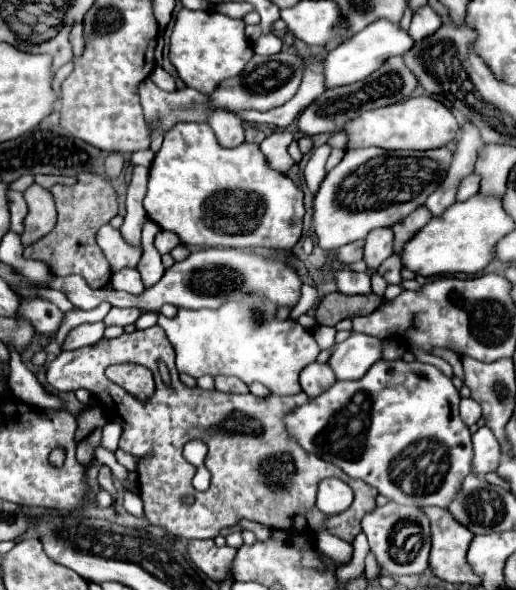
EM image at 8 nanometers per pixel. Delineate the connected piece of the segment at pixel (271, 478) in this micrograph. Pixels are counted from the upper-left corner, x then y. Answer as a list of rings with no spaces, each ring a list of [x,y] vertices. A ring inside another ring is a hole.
[[[160,326],[134,330],[132,334],[124,332],[120,338],[102,338],[86,348],[60,352],[52,362],[48,362],[46,378],[56,392],[76,392],[78,388],[86,388],[110,414],[116,412],[114,418],[120,420],[122,426],[120,448],[138,458],[138,488],[146,518],[150,524],[166,528],[172,536],[188,540],[216,538],[222,528],[234,526],[238,518],[246,518],[280,530],[290,530],[292,524],[302,520],[302,528],[296,530],[304,530],[308,526],[310,530],[316,530],[324,526],[334,536],[352,542],[360,532],[360,520],[364,514],[376,508],[374,498],[378,492],[372,486],[358,482],[344,470],[338,470],[338,466],[308,454],[302,446],[298,446],[298,442],[294,442],[294,438],[290,438],[284,418],[290,410],[308,402],[304,392],[296,396],[270,394],[266,398],[258,398],[250,392],[224,394],[218,390],[188,388],[178,380],[174,352]],[[158,358],[166,358],[166,366],[172,372],[170,386],[164,386],[160,380]],[[118,362],[136,362],[152,370],[156,392],[148,402],[132,398],[132,394],[126,394],[126,390],[104,376],[104,370]],[[192,438],[200,438],[208,444],[204,466],[212,474],[212,484],[206,492],[198,492],[192,486],[196,466],[186,462],[182,456],[182,446]],[[332,476],[348,482],[354,490],[354,502],[348,510],[334,518],[326,518],[316,510],[314,500],[318,484]],[[180,490],[184,490],[184,494],[180,494]],[[184,496],[194,496],[194,504],[186,504],[182,500]]]

